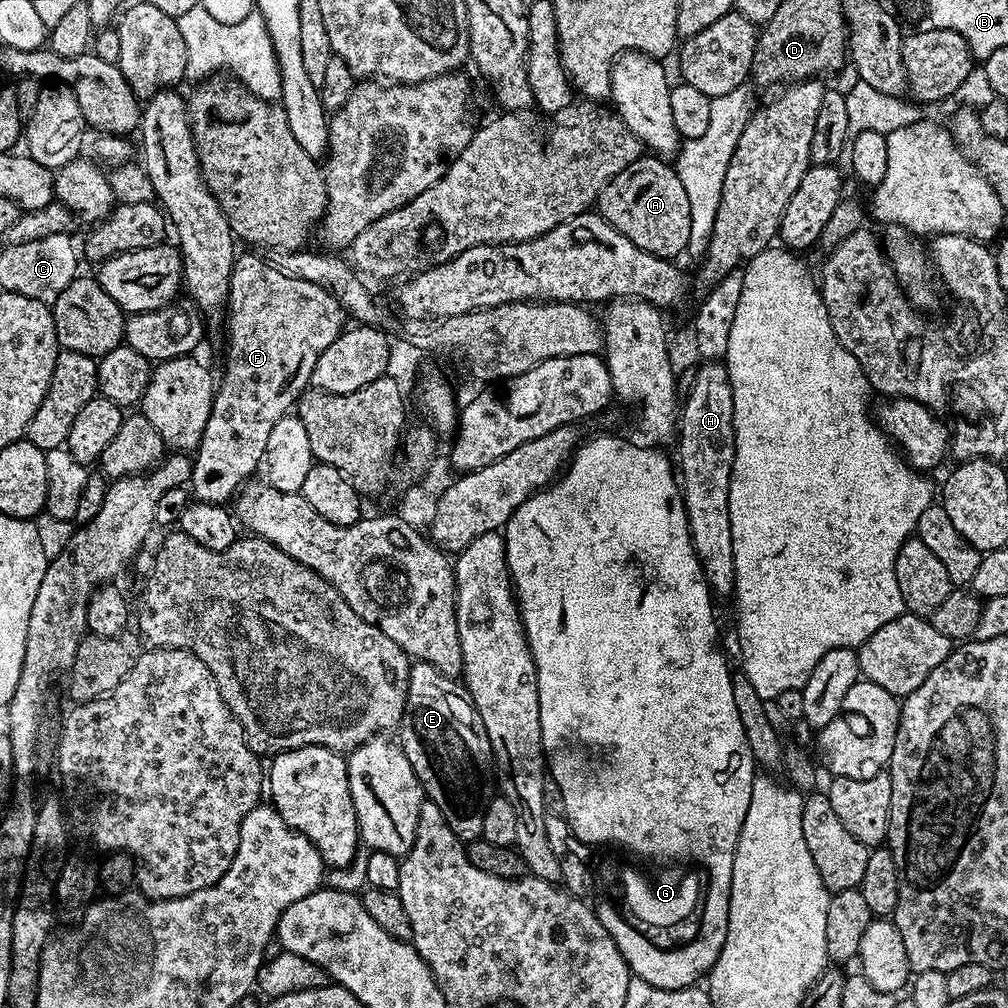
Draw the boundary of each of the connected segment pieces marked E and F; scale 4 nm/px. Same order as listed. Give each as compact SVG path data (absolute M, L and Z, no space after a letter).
M416 662L409 667L408 693L404 703L404 717L398 725L398 743L410 766L414 766L414 774L424 788L425 797L432 800L438 810L442 810L442 818L446 818L457 838L467 842L479 840L484 835L482 822L488 801L494 795L494 784L490 779L494 772L494 761L486 726L482 726L482 718L471 699L463 691L456 692L456 684L453 677L440 673L434 665Z
M237 255L226 309L228 361L224 364L224 381L221 384L219 381L218 391L212 397L210 418L192 460L190 492L196 500L227 505L255 473L252 471L261 467L270 430L279 419L297 407L300 397L312 383L314 362L318 362L318 358L322 358L322 350L326 350L326 346L345 331L344 320L346 313L340 301L322 286L281 272L263 255Z

